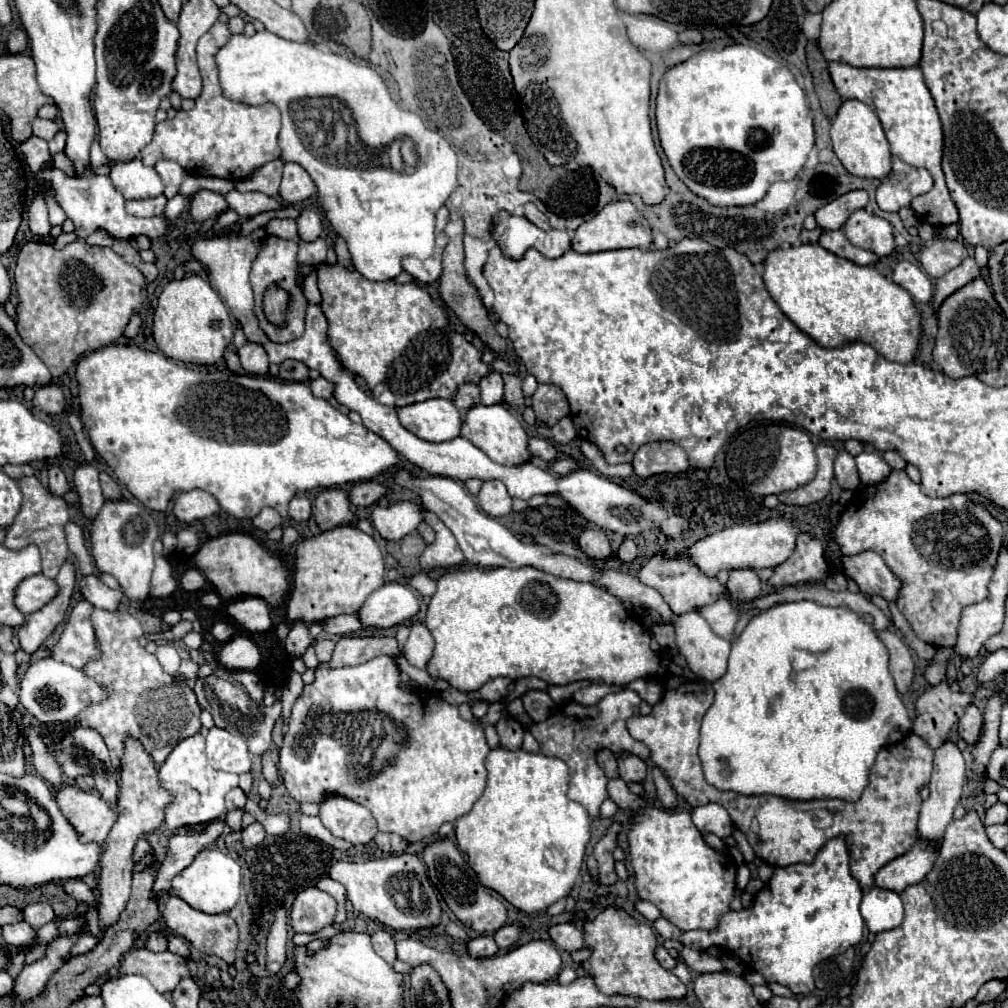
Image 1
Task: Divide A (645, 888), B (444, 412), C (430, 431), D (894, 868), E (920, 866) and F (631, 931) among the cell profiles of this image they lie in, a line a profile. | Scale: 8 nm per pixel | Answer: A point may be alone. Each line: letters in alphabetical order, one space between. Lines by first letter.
A
B C
D E
F

